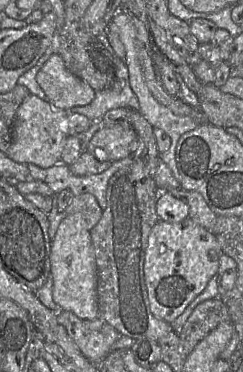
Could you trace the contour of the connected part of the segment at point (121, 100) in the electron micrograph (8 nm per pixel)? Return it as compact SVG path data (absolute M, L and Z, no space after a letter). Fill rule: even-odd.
M98 35L97 38L112 54L115 64L115 81L109 89L96 91L93 101L85 106L75 106L68 110L69 113L85 115L92 122L99 121L102 116L114 108L128 108L138 110L139 102L129 84L128 69L124 60L114 55L105 35Z

